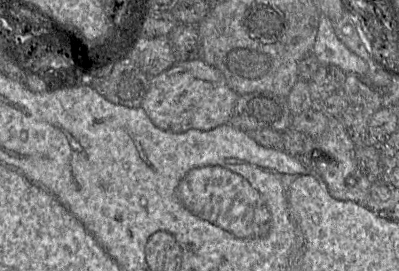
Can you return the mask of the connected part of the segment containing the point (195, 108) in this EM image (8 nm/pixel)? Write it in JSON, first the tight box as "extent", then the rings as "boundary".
{"extent":[140,58,238,131],"boundary":[[[197,58],[177,61],[162,73],[150,77],[149,88],[140,107],[152,123],[164,131],[208,131],[229,122],[238,97],[220,70]]]}

